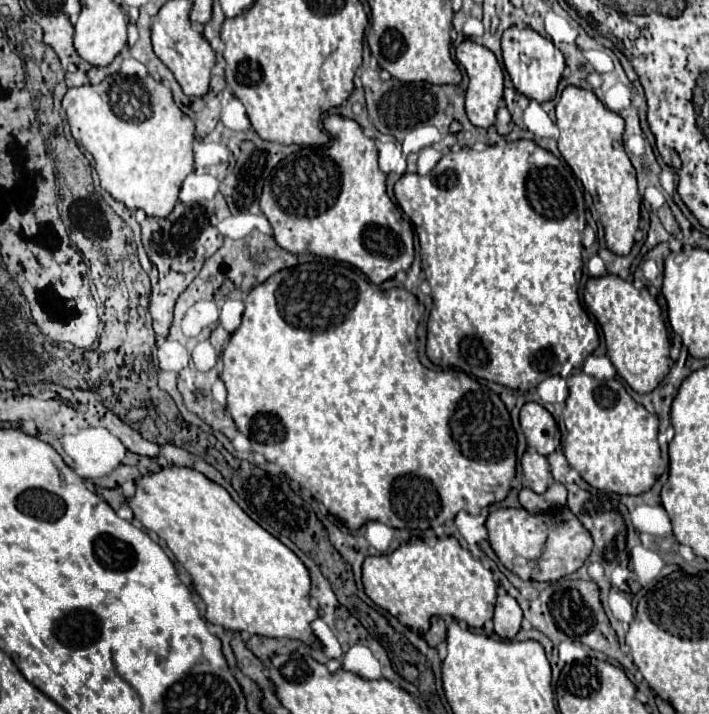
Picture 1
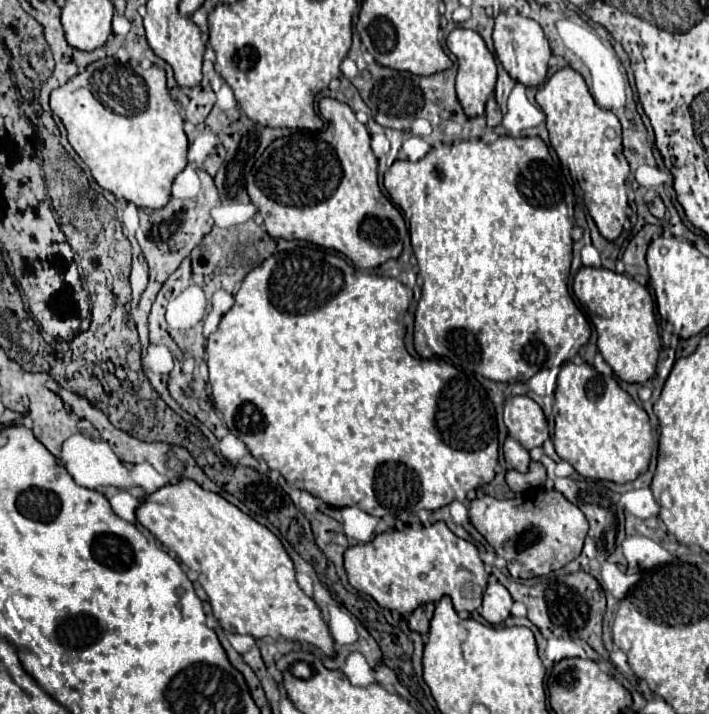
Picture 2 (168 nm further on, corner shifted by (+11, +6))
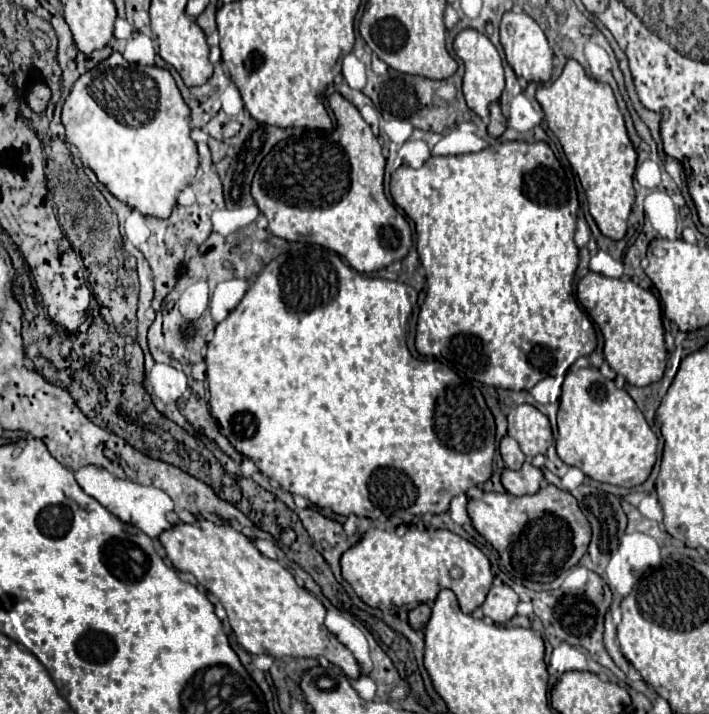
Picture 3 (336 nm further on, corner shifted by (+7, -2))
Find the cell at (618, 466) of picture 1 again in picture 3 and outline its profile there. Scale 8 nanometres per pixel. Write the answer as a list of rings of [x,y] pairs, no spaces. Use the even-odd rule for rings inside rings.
[[[598,368],[570,370],[562,384],[558,410],[558,456],[580,468],[586,476],[598,482],[608,482],[624,488],[642,484],[656,462],[658,438],[648,426],[630,394],[600,374]]]

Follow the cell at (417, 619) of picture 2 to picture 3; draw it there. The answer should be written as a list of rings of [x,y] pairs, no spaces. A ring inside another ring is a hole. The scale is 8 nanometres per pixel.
[[[424,604],[424,606],[418,606],[418,608],[410,610],[408,620],[410,620],[410,626],[412,626],[414,630],[422,630],[422,626],[430,620],[430,606]]]

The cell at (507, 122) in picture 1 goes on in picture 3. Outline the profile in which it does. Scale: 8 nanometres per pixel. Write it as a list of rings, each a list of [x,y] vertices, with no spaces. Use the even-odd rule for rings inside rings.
[[[492,102],[490,106],[490,124],[488,124],[488,134],[492,138],[498,138],[506,130],[506,118],[500,112],[500,104]]]

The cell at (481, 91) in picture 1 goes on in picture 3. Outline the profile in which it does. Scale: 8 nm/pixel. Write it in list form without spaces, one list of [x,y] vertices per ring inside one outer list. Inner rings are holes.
[[[466,28],[460,30],[456,40],[454,40],[454,52],[462,58],[464,66],[466,66],[466,74],[464,74],[464,98],[466,104],[472,112],[476,112],[480,118],[488,118],[488,106],[490,102],[498,100],[502,90],[504,90],[504,68],[502,68],[502,58],[496,50],[496,46],[488,40],[486,34],[474,30],[474,28]]]

